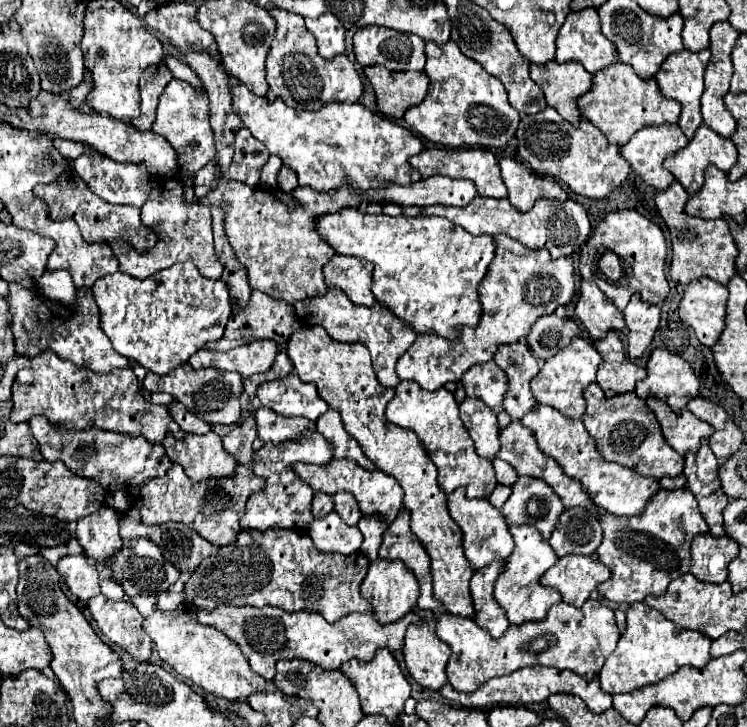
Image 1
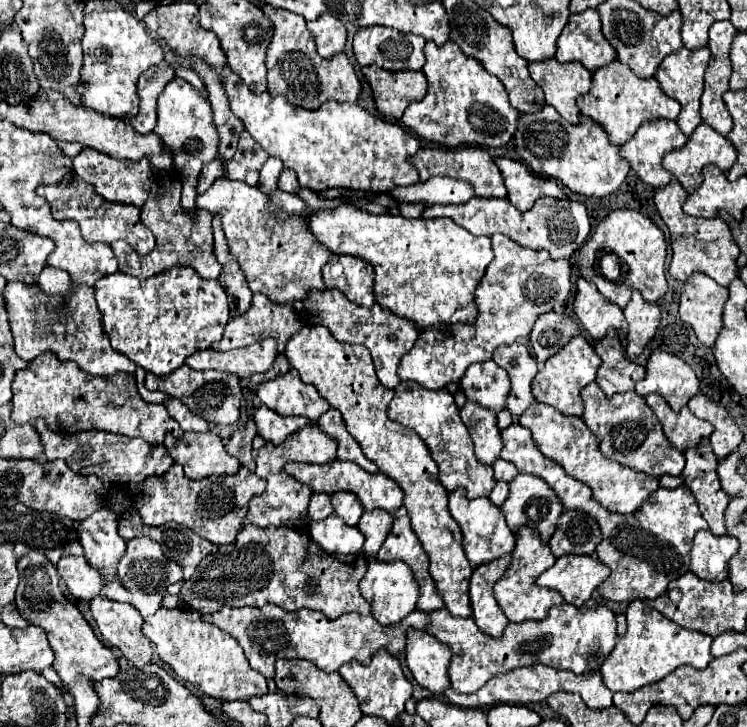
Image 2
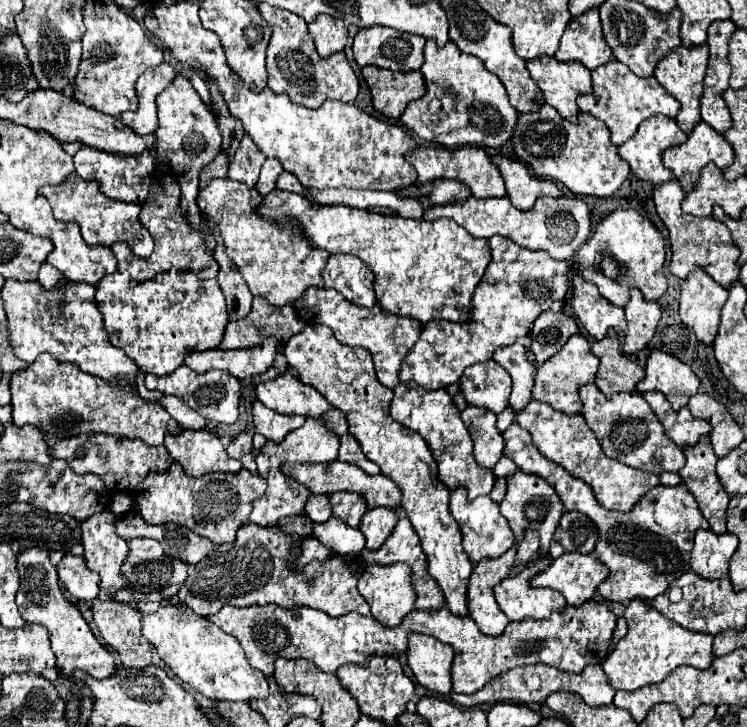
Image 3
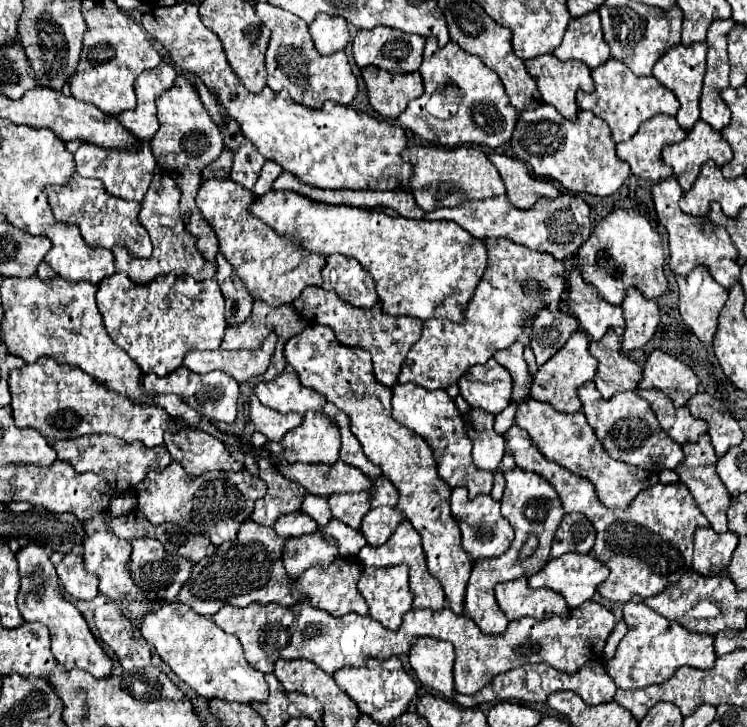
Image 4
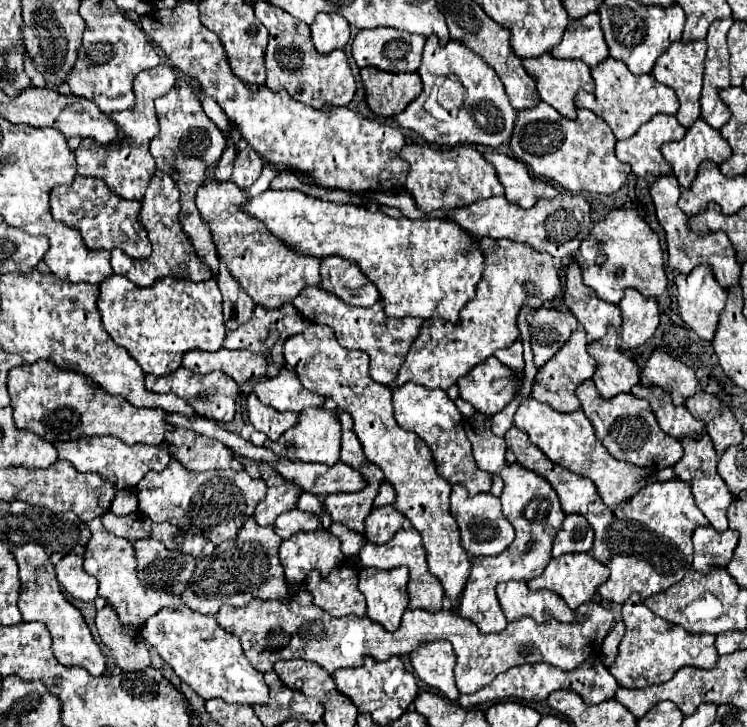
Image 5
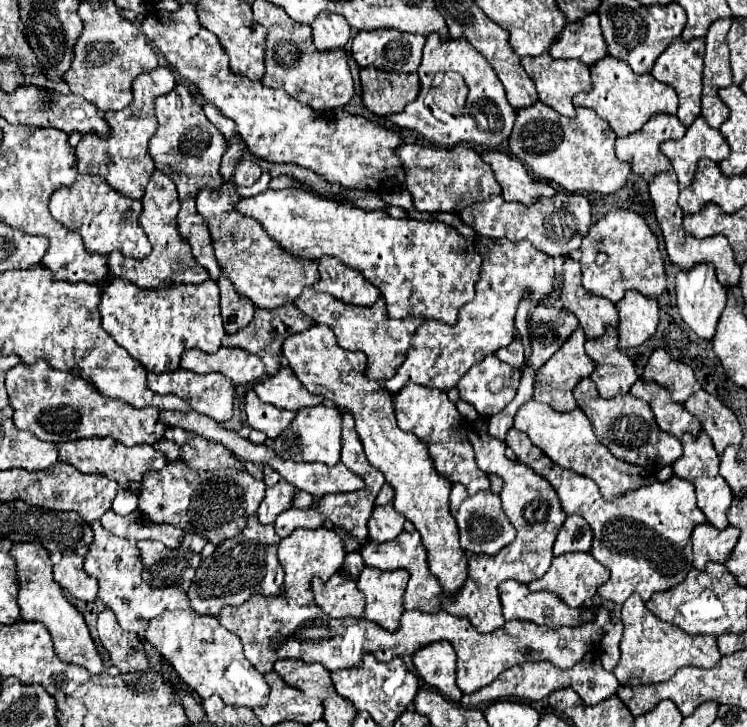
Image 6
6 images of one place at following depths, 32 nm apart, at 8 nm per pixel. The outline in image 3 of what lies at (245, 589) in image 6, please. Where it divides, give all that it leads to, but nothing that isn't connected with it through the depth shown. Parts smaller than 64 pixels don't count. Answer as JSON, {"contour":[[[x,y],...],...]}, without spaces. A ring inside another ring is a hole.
{"contour":[[[244,524],[238,530],[234,544],[214,548],[184,580],[178,598],[200,616],[216,614],[222,604],[230,606],[264,606],[278,604],[282,608],[316,608],[328,616],[338,618],[348,612],[370,614],[368,602],[358,592],[356,584],[366,570],[362,556],[332,556],[324,562],[306,564],[302,570],[292,570],[294,560],[300,556],[302,536],[284,534],[280,528],[260,528]]]}

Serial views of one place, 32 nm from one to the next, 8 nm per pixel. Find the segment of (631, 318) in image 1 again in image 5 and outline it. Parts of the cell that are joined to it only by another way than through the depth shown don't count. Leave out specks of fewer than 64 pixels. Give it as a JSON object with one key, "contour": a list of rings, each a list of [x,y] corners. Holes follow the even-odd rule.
{"contour":[[[628,290],[622,302],[622,350],[638,348],[648,338],[654,336],[658,328],[658,302],[654,298],[644,298],[638,290]]]}

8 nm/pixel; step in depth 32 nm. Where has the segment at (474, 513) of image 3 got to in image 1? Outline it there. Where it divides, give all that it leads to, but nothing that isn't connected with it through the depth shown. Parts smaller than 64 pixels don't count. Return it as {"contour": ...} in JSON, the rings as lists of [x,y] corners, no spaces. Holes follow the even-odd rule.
{"contour":[[[456,488],[452,494],[448,494],[448,510],[454,522],[462,528],[464,532],[464,552],[468,562],[472,564],[474,570],[482,570],[484,566],[492,562],[504,562],[512,554],[512,536],[508,532],[506,520],[500,510],[492,508],[488,500],[468,500],[464,494],[464,488]]]}

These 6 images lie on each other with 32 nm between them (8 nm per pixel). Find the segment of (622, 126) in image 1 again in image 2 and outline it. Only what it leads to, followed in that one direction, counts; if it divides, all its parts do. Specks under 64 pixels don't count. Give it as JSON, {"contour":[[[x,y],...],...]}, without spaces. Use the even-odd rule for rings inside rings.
{"contour":[[[614,60],[612,64],[596,70],[592,74],[592,88],[588,94],[580,96],[578,108],[584,116],[592,118],[596,124],[604,128],[610,144],[622,146],[626,144],[642,122],[648,120],[676,120],[680,114],[680,104],[668,98],[654,78],[638,78],[630,66]]]}

